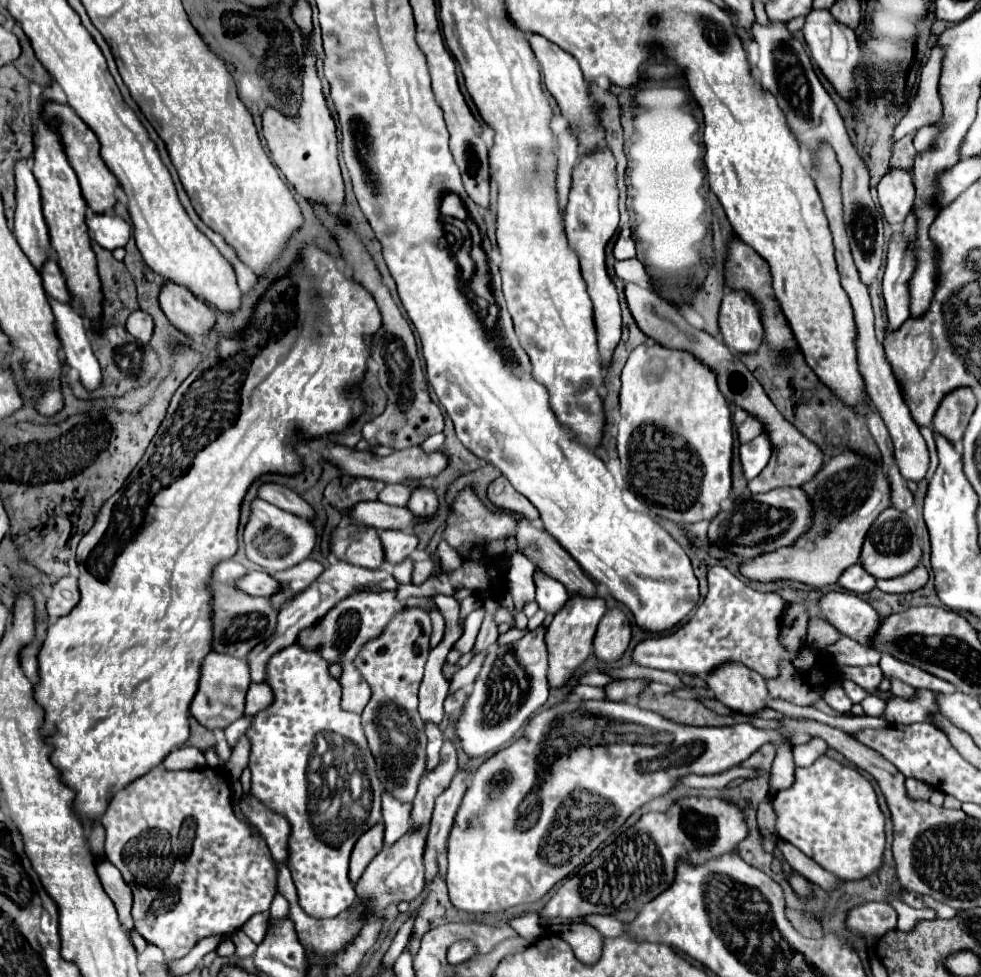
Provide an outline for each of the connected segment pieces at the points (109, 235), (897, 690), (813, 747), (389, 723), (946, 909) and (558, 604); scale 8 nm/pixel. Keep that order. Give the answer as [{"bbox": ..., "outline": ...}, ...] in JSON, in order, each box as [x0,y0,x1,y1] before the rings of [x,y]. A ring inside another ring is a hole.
[{"bbox":[86,213,130,251],"outline":[[[94,213],[86,219],[86,225],[92,233],[92,239],[108,251],[124,247],[130,239],[130,225],[112,213]]]},{"bbox":[890,677,916,699],"outline":[[[890,677],[890,681],[892,681],[892,693],[896,695],[896,697],[902,697],[902,699],[914,699],[916,697],[916,691],[914,691],[914,687],[910,687],[910,685],[906,685],[906,683],[900,683],[898,679],[892,679]]]},{"bbox":[794,739,826,767],"outline":[[[812,739],[806,745],[794,747],[794,763],[796,767],[810,767],[824,753],[826,753],[826,743],[822,739]]]},{"bbox":[354,607,430,803],"outline":[[[404,607],[374,639],[366,641],[354,665],[370,685],[372,697],[362,713],[362,727],[376,761],[376,775],[382,789],[400,803],[412,803],[418,783],[426,773],[426,733],[418,715],[418,685],[430,653],[430,617],[422,607]]]},{"bbox":[922,895,959,919],"outline":[[[924,895],[922,898],[925,906],[935,910],[938,918],[951,919],[956,915],[956,913],[959,913],[959,910],[951,908],[946,904],[937,902],[930,896]]]},{"bbox":[534,569,568,617],"outline":[[[536,569],[536,573],[534,573],[534,583],[536,583],[536,603],[540,605],[540,609],[550,617],[560,613],[560,609],[568,601],[568,593],[566,593],[564,585],[554,581],[540,569]]]}]

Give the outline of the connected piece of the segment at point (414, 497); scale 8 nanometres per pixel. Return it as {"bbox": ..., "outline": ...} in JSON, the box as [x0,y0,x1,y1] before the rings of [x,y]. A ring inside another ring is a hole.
{"bbox":[406,489,438,519],"outline":[[[418,489],[410,495],[406,509],[416,517],[416,519],[424,519],[428,515],[434,513],[434,509],[438,507],[438,499],[434,495],[432,489]]]}

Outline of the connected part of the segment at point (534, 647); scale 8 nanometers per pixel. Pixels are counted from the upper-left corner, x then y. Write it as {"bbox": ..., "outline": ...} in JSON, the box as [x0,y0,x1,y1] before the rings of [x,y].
{"bbox":[456,629,546,757],"outline":[[[536,629],[530,637],[522,637],[510,645],[492,647],[482,663],[482,671],[474,683],[468,701],[456,719],[456,737],[462,751],[468,757],[486,757],[500,751],[514,739],[520,727],[546,703],[546,651],[544,651],[544,629]]]}

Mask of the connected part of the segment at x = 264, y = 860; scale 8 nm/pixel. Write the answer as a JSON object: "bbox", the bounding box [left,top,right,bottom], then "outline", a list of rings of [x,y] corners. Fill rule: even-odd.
{"bbox":[100,767,276,961],"outline":[[[156,767],[152,773],[124,787],[124,791],[118,791],[106,815],[100,819],[106,831],[106,857],[120,869],[134,893],[134,929],[146,941],[156,943],[168,961],[186,957],[200,939],[232,933],[252,915],[270,909],[276,893],[274,861],[264,839],[252,837],[248,825],[236,819],[230,801],[230,783],[218,769],[168,771]],[[184,843],[190,853],[182,857],[178,849],[184,849]]]}

